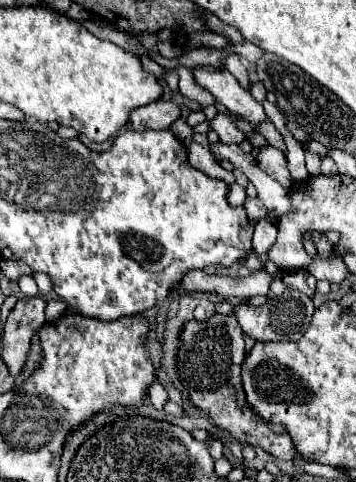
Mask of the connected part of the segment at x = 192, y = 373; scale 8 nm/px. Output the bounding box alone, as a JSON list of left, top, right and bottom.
[177,315,297,461]

